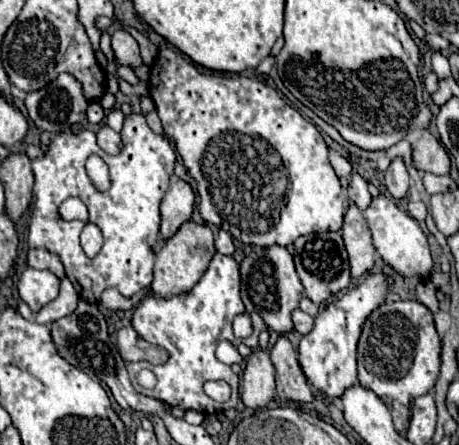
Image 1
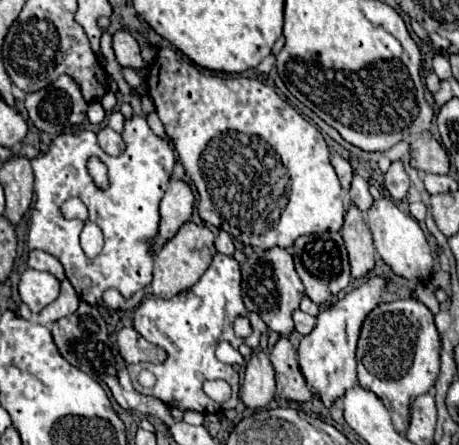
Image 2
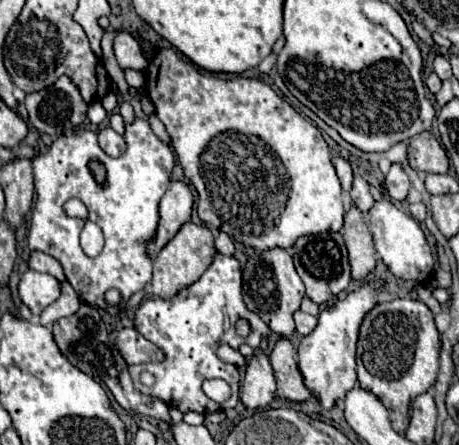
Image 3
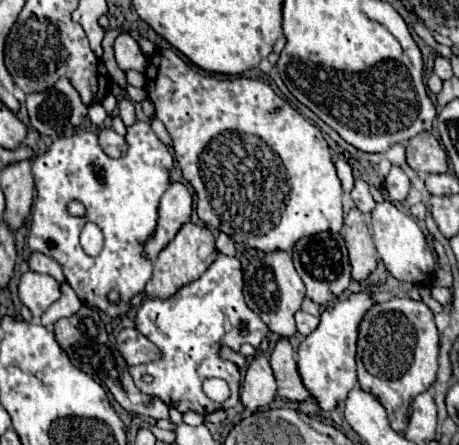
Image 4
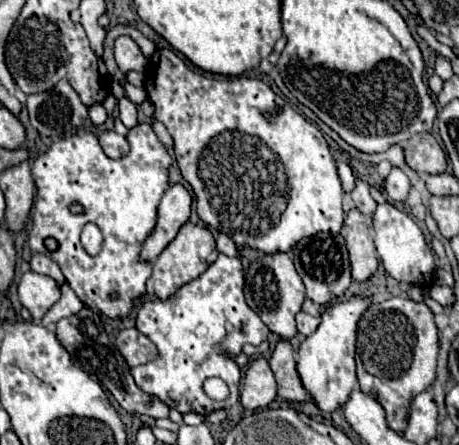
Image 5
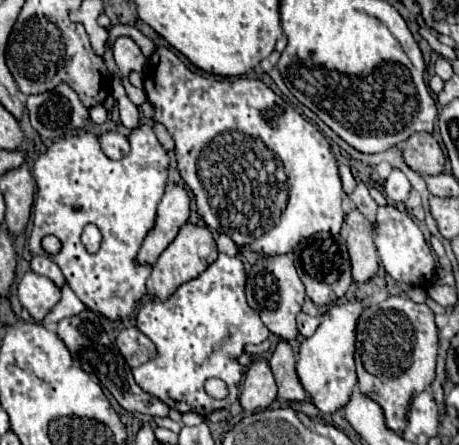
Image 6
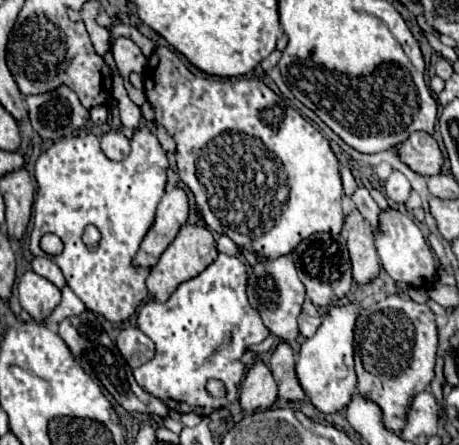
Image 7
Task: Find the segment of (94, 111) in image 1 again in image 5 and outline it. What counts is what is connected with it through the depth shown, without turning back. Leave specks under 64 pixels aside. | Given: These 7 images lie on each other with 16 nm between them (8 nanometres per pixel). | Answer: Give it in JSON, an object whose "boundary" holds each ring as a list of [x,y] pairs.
{"boundary":[[[96,104],[96,106],[92,106],[89,108],[88,115],[90,120],[94,122],[95,125],[101,125],[106,122],[106,118],[108,118],[108,114],[106,114],[106,109],[102,104]]]}

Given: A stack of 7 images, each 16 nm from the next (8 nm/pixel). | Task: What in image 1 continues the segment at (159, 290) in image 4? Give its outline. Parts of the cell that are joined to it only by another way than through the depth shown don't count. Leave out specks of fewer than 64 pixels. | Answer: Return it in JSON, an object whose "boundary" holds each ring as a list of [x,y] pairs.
{"boundary":[[[184,222],[180,230],[162,244],[162,248],[156,254],[156,264],[154,264],[154,282],[150,286],[150,292],[160,298],[172,298],[180,292],[186,292],[192,288],[200,276],[206,272],[212,256],[216,254],[214,250],[214,234],[206,224],[196,224],[196,222]]]}

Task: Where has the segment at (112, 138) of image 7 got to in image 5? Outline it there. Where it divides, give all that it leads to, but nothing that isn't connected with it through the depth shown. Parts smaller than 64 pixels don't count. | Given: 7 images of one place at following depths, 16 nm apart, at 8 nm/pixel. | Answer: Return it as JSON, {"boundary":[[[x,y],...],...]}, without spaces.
{"boundary":[[[106,130],[98,138],[100,138],[100,146],[102,146],[102,150],[104,150],[104,154],[108,158],[116,160],[116,158],[122,158],[122,156],[128,154],[128,140],[126,140],[126,136],[116,134],[114,130]]]}

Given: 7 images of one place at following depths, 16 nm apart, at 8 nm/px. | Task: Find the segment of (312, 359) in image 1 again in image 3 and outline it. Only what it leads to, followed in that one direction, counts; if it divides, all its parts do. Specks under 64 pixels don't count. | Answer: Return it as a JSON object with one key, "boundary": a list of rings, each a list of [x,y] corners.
{"boundary":[[[372,282],[362,286],[356,292],[350,292],[344,300],[340,300],[336,306],[328,306],[320,312],[318,326],[312,334],[304,336],[298,348],[298,368],[304,378],[306,388],[318,398],[324,410],[332,410],[338,400],[344,400],[348,390],[352,390],[356,380],[356,340],[358,340],[358,328],[360,318],[374,308],[376,294],[378,294],[380,282]]]}

